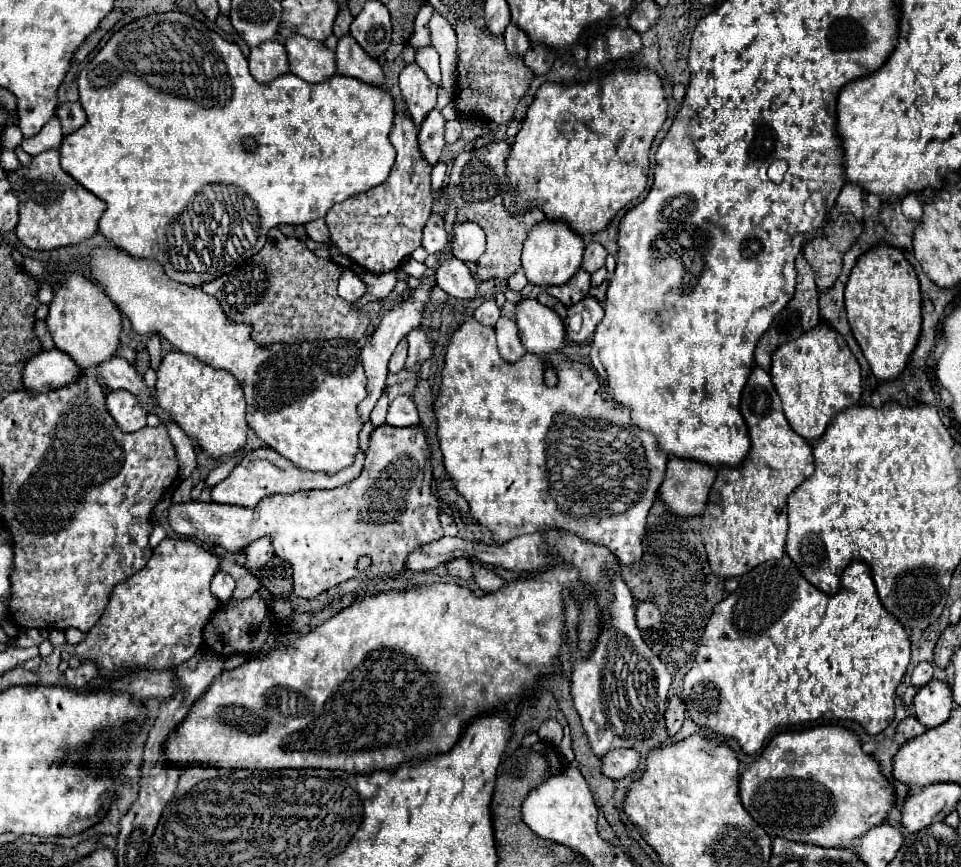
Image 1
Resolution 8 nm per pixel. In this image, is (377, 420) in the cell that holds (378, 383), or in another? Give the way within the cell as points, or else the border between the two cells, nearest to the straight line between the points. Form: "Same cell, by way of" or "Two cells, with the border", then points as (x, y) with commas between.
Two cells, with the border (369, 419), (372, 410), (376, 407), (378, 400), (382, 397), (382, 394), (384, 392)

